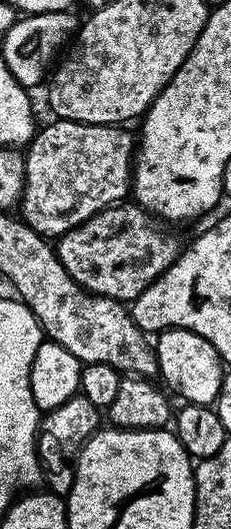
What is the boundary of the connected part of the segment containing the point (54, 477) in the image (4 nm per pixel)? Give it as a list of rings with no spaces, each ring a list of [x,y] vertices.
[[[84,395],[66,396],[38,422],[38,464],[42,467],[45,487],[57,496],[66,497],[72,490],[74,465],[88,438],[103,423],[103,413]]]

